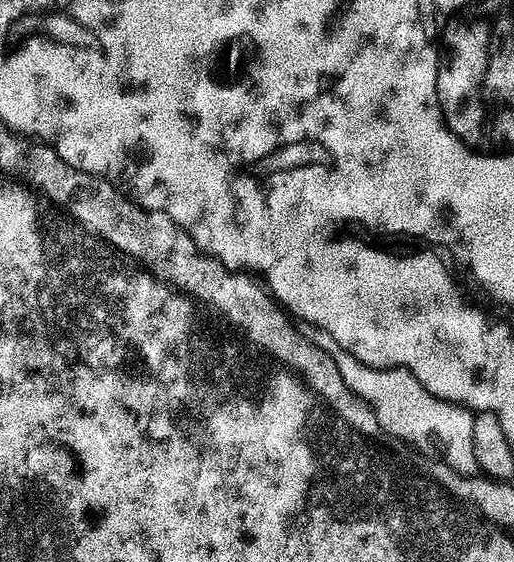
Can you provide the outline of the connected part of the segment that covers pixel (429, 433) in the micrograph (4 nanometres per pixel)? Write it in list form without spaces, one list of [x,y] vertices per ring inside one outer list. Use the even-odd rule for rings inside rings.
[[[308,327],[305,335],[318,348],[325,350],[329,358],[333,358],[345,386],[349,386],[353,394],[360,396],[369,405],[377,422],[381,422],[383,431],[463,476],[474,476],[479,472],[477,454],[473,454],[474,417],[462,404],[454,404],[429,394],[429,390],[425,390],[425,386],[421,386],[421,382],[417,382],[417,378],[413,378],[413,374],[405,368],[365,366],[353,358],[349,350],[341,350],[341,346],[337,346],[337,342],[333,342],[325,330]]]

